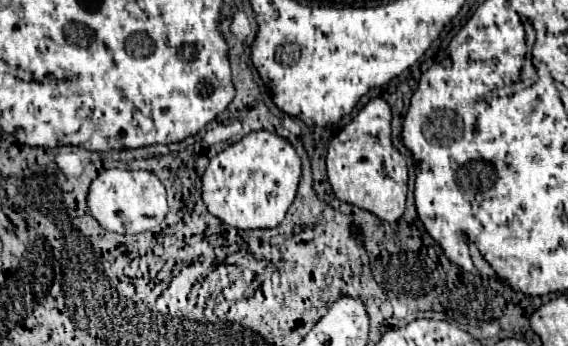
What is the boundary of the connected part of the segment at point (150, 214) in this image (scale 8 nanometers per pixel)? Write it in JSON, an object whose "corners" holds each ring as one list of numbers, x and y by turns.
{"corners":[[108,169,100,171,90,185,88,209,94,219,114,233,142,233,156,227,168,213,166,191,158,177,148,171,124,171]]}

